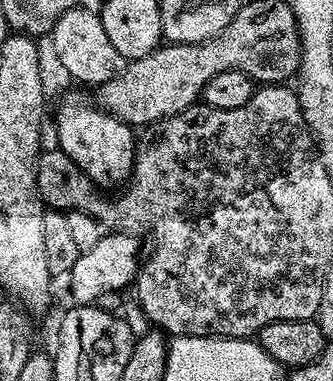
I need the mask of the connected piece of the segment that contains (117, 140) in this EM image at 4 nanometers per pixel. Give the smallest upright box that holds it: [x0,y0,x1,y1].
[55,93,137,187]

